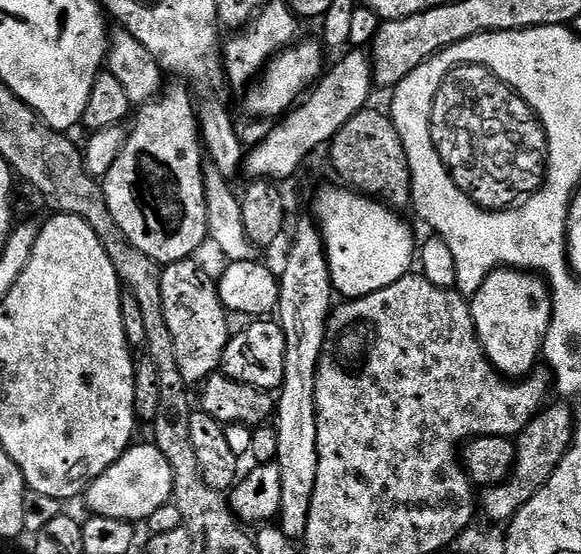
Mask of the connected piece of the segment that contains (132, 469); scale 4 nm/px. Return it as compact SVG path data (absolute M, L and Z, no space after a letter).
M154 443L148 445L133 444L114 462L98 479L88 484L82 501L88 504L88 513L98 517L122 519L133 523L147 522L158 507L172 501L174 475L170 463L166 463L166 455L158 451Z

